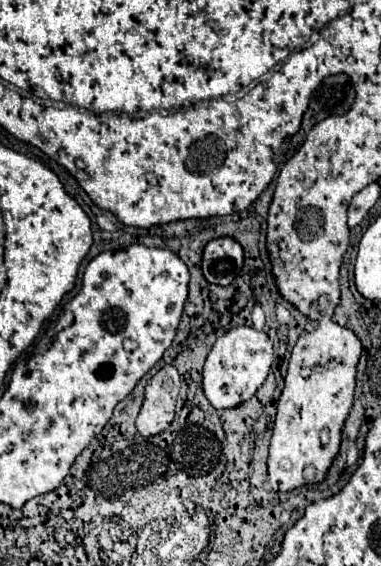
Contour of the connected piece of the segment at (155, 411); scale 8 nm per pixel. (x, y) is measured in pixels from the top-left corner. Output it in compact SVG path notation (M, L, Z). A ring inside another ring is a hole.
M163 366L145 386L145 400L135 428L143 438L165 432L175 418L175 400L179 394L179 374L173 366Z

